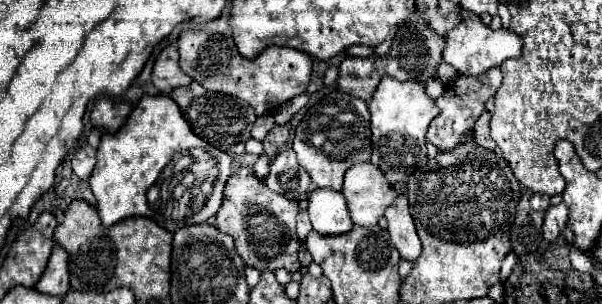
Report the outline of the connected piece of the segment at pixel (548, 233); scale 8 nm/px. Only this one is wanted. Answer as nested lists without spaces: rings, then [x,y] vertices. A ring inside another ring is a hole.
[[[566,203],[554,205],[544,213],[544,227],[542,227],[542,237],[546,243],[558,241],[562,231],[566,229],[568,223],[568,207]]]

